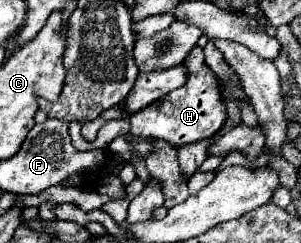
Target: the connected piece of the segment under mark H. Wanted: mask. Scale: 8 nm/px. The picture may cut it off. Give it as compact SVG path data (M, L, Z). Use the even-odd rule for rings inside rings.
M194 46L186 54L186 60L182 64L186 64L186 72L190 72L190 76L186 76L186 84L182 88L176 88L174 92L170 92L170 96L164 96L162 100L148 104L140 112L130 114L128 122L130 122L132 136L160 138L174 146L180 146L180 144L190 144L190 142L196 142L202 138L210 138L224 126L226 108L222 104L216 74L204 64L202 48Z

